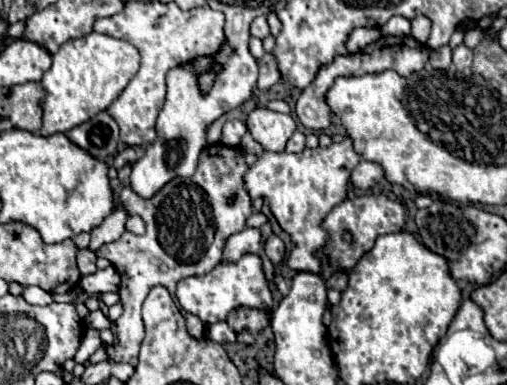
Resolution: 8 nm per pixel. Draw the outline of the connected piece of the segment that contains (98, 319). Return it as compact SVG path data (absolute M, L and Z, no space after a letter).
M95 310L85 318L85 326L95 328L95 330L103 330L103 328L111 328L111 322L107 320L107 316L101 310Z

